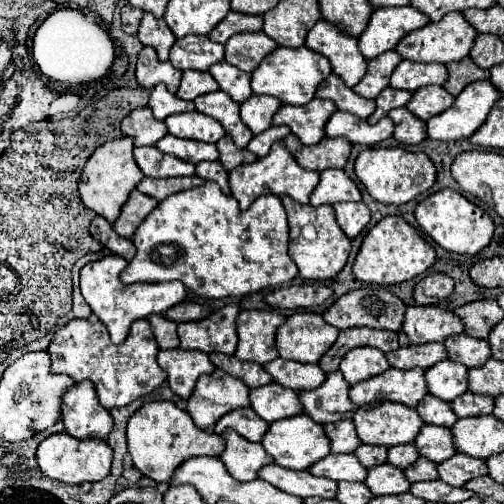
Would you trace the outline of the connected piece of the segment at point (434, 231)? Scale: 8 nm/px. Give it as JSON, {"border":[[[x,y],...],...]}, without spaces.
{"border":[[[451,188],[433,192],[425,200],[421,200],[415,208],[415,218],[423,228],[423,232],[427,232],[441,248],[457,254],[469,254],[469,256],[481,252],[491,242],[495,230],[491,216],[483,208],[469,202],[465,196],[461,196],[457,190]]]}

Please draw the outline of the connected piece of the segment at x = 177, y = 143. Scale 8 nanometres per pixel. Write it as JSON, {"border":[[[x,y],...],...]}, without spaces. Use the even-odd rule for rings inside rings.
{"border":[[[163,136],[157,144],[155,144],[161,152],[173,154],[185,162],[193,162],[199,164],[201,160],[217,160],[219,152],[215,148],[215,144],[207,144],[207,142],[199,142],[199,140],[185,140],[185,138],[177,138],[177,136]]]}

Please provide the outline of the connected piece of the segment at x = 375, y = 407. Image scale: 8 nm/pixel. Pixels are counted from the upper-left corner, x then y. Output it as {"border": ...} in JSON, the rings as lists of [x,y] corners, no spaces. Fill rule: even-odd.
{"border":[[[395,402],[365,404],[353,414],[357,434],[363,444],[397,446],[413,442],[423,420],[415,408]]]}

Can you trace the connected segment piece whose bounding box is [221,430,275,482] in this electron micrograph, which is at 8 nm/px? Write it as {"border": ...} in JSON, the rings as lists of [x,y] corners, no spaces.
{"border":[[[225,430],[223,440],[227,448],[221,454],[221,460],[235,480],[241,480],[241,482],[255,480],[257,472],[263,466],[275,462],[259,442],[249,442],[235,430]]]}

